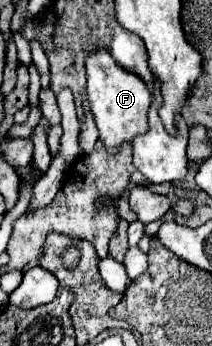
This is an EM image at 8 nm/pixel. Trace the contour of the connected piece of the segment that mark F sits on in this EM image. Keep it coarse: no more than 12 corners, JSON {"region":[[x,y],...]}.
{"region":[[106,47],[86,53],[88,99],[110,153],[148,131],[152,95]]}

